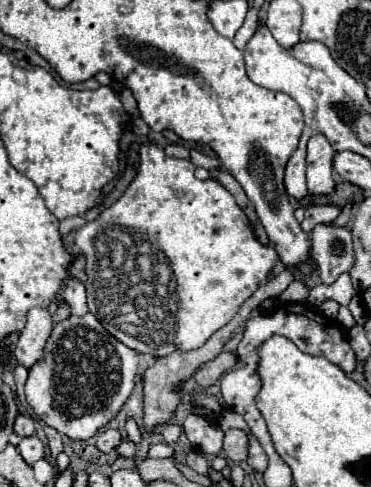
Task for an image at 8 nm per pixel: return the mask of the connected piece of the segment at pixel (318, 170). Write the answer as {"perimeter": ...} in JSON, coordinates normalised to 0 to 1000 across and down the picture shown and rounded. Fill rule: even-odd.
{"perimeter":[[[860,273],[833,285],[827,298],[827,384],[833,396],[887,400],[903,388],[898,372],[898,302]]]}

